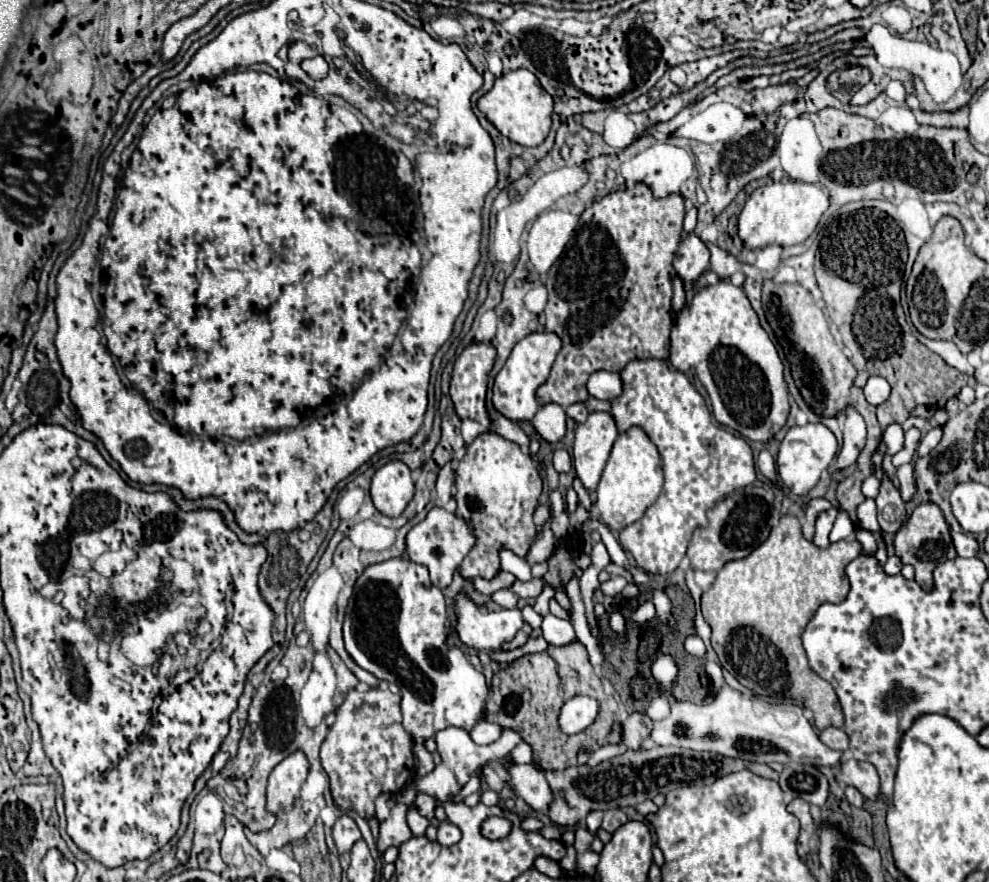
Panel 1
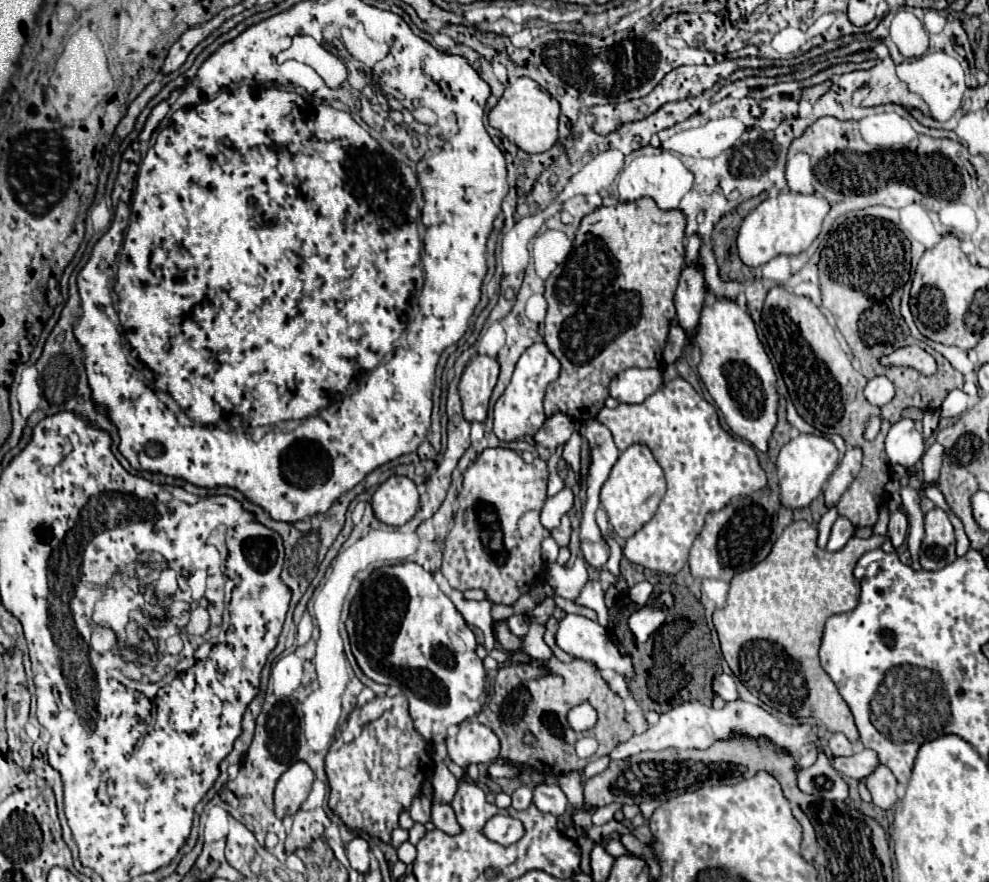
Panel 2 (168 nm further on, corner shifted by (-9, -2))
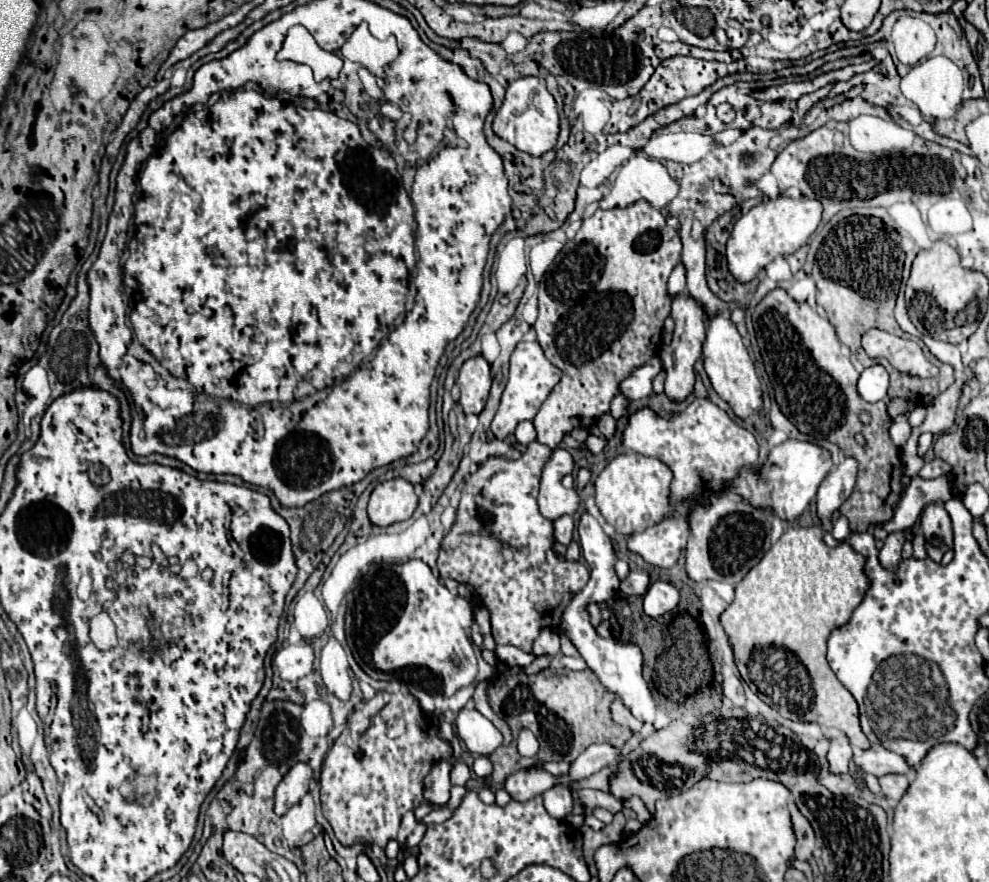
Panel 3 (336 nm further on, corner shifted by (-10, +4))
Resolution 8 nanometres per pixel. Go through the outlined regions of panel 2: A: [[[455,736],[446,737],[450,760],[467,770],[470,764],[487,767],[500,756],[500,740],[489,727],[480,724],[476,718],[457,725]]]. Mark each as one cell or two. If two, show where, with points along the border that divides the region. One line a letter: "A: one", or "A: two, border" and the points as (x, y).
A: one

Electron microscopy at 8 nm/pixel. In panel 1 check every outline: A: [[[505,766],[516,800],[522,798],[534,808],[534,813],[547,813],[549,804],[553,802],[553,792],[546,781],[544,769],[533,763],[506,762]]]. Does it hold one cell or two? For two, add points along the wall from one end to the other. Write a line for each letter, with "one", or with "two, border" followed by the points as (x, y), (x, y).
A: one

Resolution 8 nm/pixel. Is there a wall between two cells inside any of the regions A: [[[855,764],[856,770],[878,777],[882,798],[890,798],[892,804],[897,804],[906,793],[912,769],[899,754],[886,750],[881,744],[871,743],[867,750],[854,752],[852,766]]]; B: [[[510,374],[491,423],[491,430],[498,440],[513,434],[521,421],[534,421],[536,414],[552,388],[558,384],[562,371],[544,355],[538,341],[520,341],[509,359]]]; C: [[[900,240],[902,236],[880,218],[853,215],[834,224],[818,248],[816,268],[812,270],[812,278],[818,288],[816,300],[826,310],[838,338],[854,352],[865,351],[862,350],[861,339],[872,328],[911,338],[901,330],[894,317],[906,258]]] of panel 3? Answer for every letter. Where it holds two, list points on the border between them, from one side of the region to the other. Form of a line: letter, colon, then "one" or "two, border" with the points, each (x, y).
A: two, border (907, 775), (903, 773), (886, 773), (878, 777)
B: one
C: one

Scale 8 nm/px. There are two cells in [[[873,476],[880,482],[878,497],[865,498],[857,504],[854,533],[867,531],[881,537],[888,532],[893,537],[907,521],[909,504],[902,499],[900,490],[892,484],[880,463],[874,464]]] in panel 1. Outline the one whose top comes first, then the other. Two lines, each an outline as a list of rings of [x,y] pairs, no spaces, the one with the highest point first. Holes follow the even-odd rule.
[[[880,463],[874,464],[873,476],[880,482],[878,497],[875,499],[877,522],[882,535],[888,532],[893,537],[907,521],[909,504],[902,499],[900,490],[892,484],[890,476],[884,472]]]
[[[865,498],[864,502],[857,504],[856,507],[857,522],[854,523],[854,533],[867,531],[875,537],[883,536],[880,525],[877,522],[877,505],[875,499]]]

